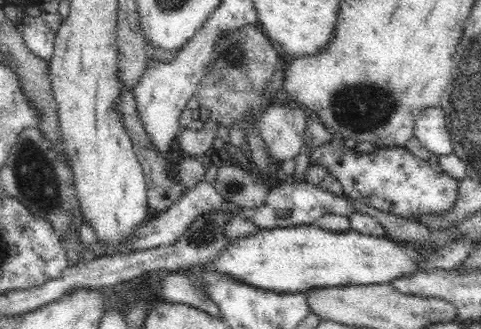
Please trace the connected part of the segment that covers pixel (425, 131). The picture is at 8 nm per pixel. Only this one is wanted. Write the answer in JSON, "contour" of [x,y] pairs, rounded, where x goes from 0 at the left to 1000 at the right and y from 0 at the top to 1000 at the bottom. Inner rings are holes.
{"contour":[[[917,322],[877,337],[861,374],[861,416],[867,416],[879,453],[911,477],[944,465],[927,343]]]}

